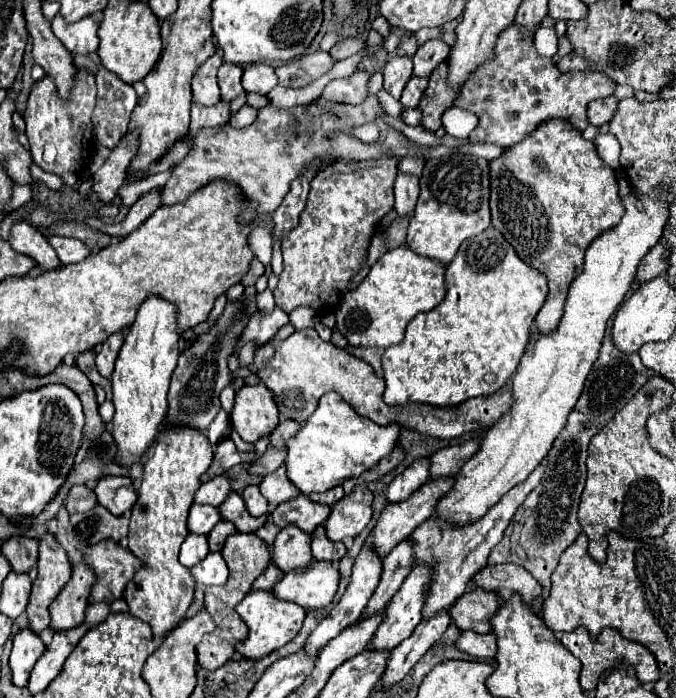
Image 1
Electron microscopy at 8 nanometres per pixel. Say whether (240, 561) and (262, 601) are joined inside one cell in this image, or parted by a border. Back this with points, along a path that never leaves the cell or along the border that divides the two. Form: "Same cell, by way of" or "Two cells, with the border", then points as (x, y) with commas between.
Two cells, with the border (235, 653), (235, 645), (248, 637), (248, 627), (236, 612), (235, 607), (252, 590), (254, 580), (260, 574), (263, 574), (268, 564), (271, 563)

